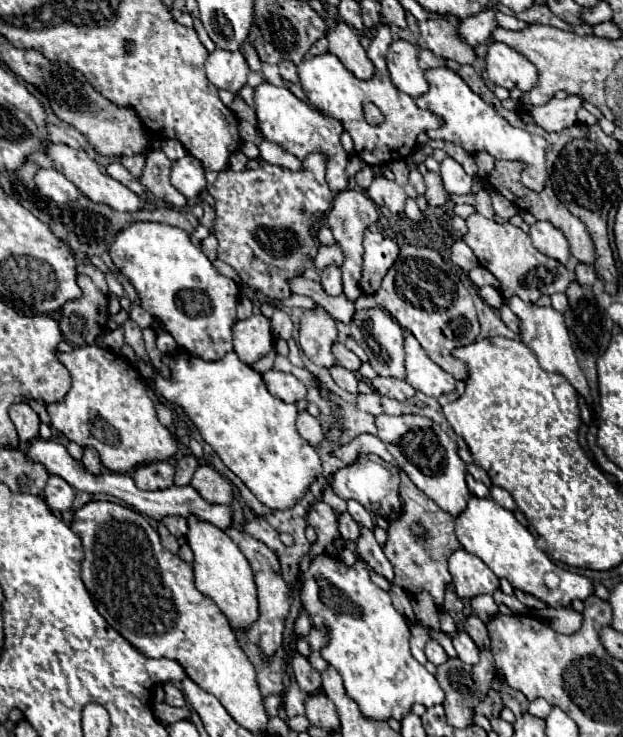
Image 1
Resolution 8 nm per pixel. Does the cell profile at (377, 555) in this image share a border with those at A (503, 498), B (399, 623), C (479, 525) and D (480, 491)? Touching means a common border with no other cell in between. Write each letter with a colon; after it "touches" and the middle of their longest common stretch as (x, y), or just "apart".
A: apart
B: touches (364, 561)
C: apart
D: apart

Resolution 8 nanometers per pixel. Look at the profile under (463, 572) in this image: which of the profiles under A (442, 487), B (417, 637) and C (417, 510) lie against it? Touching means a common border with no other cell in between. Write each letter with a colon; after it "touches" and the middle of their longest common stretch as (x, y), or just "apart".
A: apart
B: apart
C: touches (447, 563)

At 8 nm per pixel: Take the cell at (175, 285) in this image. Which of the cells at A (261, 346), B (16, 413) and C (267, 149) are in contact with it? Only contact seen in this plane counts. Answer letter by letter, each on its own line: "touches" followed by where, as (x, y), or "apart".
A: touches (231, 336)
B: apart
C: apart

